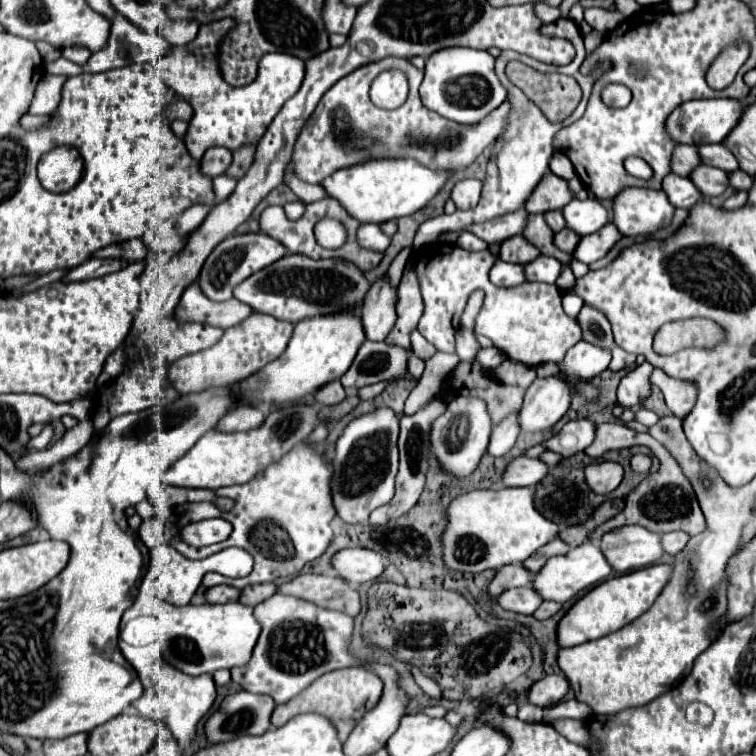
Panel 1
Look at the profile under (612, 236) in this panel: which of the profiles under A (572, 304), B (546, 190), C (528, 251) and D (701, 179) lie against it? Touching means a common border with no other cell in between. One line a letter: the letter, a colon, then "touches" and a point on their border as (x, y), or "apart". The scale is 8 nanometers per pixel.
A: apart
B: apart
C: apart
D: apart

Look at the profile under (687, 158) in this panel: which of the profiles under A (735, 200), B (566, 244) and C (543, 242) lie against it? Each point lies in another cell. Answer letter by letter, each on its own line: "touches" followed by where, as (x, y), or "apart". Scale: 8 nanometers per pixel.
A: apart
B: apart
C: apart

